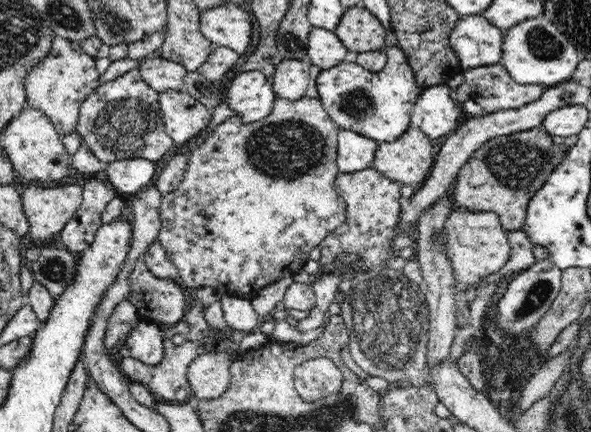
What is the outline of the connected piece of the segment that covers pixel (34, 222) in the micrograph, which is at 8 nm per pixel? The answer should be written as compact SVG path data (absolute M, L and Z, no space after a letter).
M25 183L21 195L30 226L27 235L29 243L42 243L59 234L82 203L82 188L79 184L49 188Z

